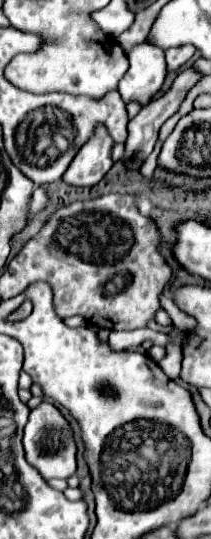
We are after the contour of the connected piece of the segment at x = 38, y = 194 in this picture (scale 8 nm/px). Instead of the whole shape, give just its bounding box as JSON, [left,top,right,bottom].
[29,188,47,216]

